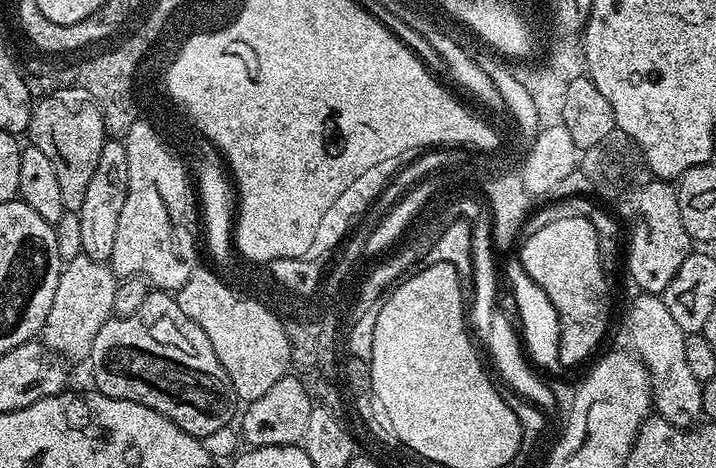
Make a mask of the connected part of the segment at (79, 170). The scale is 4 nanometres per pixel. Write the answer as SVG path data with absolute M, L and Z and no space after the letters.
M80 88L41 95L32 105L26 136L31 144L42 150L42 154L46 154L46 158L50 158L58 174L64 209L79 213L106 139L100 107L92 101L92 95Z

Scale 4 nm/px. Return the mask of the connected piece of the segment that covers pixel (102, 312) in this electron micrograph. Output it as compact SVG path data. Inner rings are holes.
M75 256L61 267L58 290L54 290L54 302L50 302L50 314L46 314L42 343L49 353L65 361L91 357L94 338L107 320L113 319L114 294L118 277L107 263L91 260L89 256Z

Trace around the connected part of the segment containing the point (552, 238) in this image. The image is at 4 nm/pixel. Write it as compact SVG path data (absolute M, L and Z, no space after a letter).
M571 216L570 218L558 218L542 230L531 233L527 237L528 241L524 245L519 245L519 260L530 278L542 288L543 293L550 298L554 310L557 311L558 322L560 323L560 345L558 354L565 369L572 368L575 364L580 364L600 343L604 340L604 335L608 332L608 280L609 277L604 271L600 261L600 251L598 250L598 234L594 234L594 226L581 216Z

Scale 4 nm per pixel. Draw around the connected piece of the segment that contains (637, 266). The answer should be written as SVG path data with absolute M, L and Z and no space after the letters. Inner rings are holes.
M649 179L635 201L636 225L632 228L632 237L626 240L626 256L628 252L628 272L634 283L644 294L662 294L666 286L670 286L670 278L678 271L678 266L686 262L689 252L693 251L694 241L686 234L686 226L682 226L682 213L678 210L678 198L675 187L669 181Z

